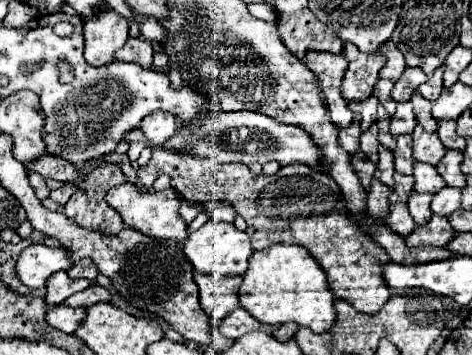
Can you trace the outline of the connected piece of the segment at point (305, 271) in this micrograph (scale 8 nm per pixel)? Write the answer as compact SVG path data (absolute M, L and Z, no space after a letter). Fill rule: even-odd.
M273 244L271 248L253 252L239 290L239 302L261 324L297 322L317 334L329 332L335 324L333 294L327 286L325 272L307 248L297 244Z

